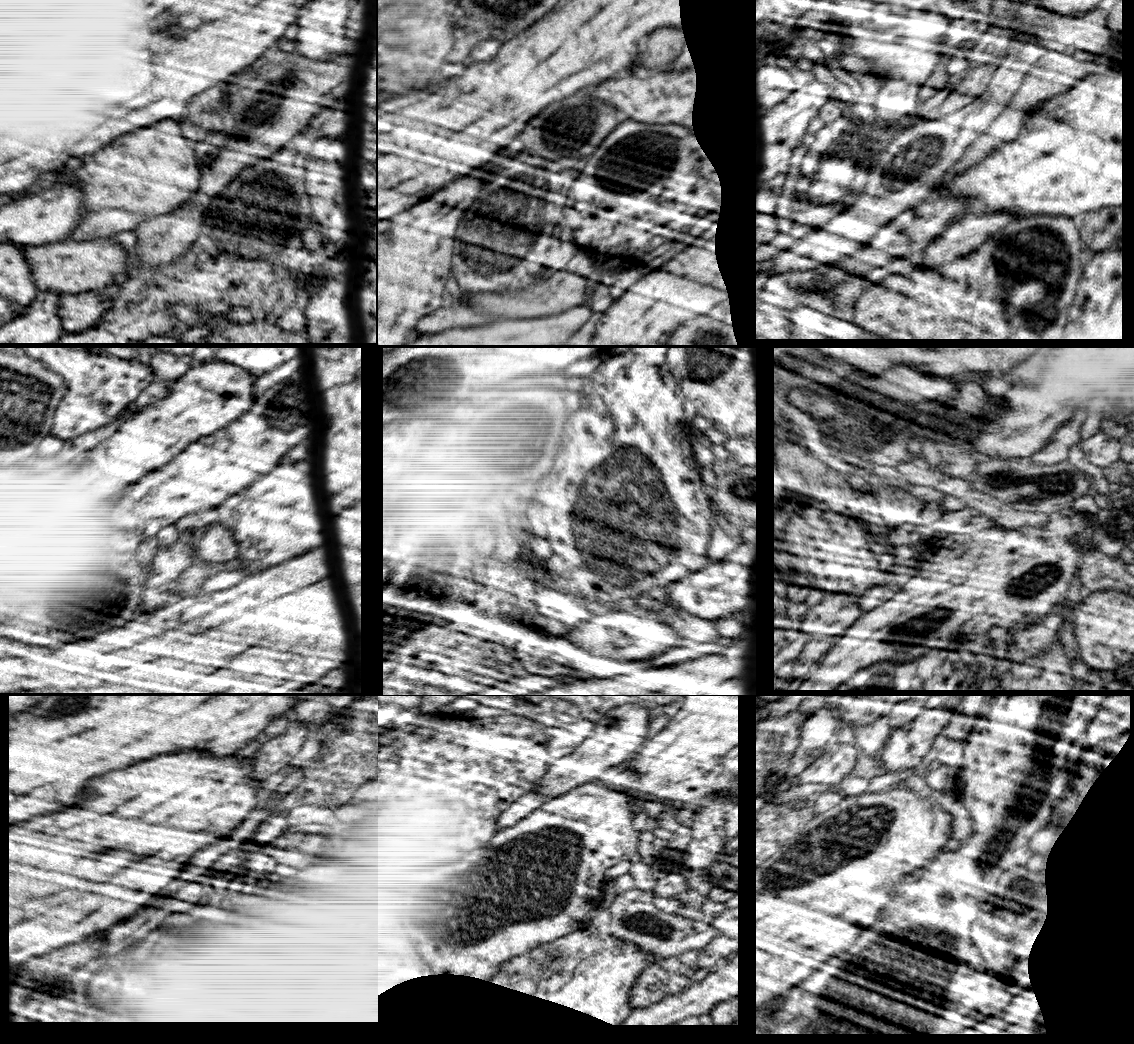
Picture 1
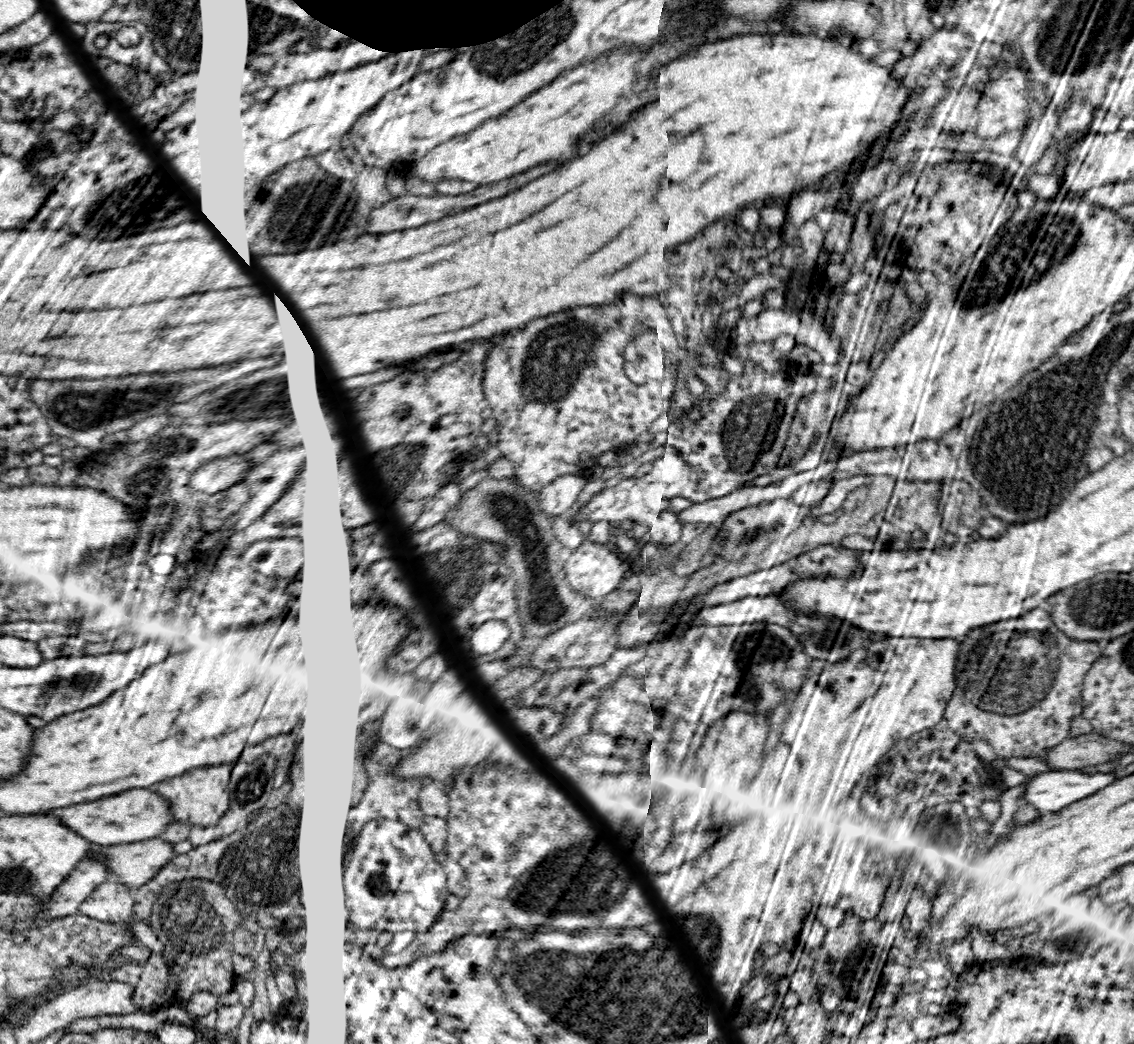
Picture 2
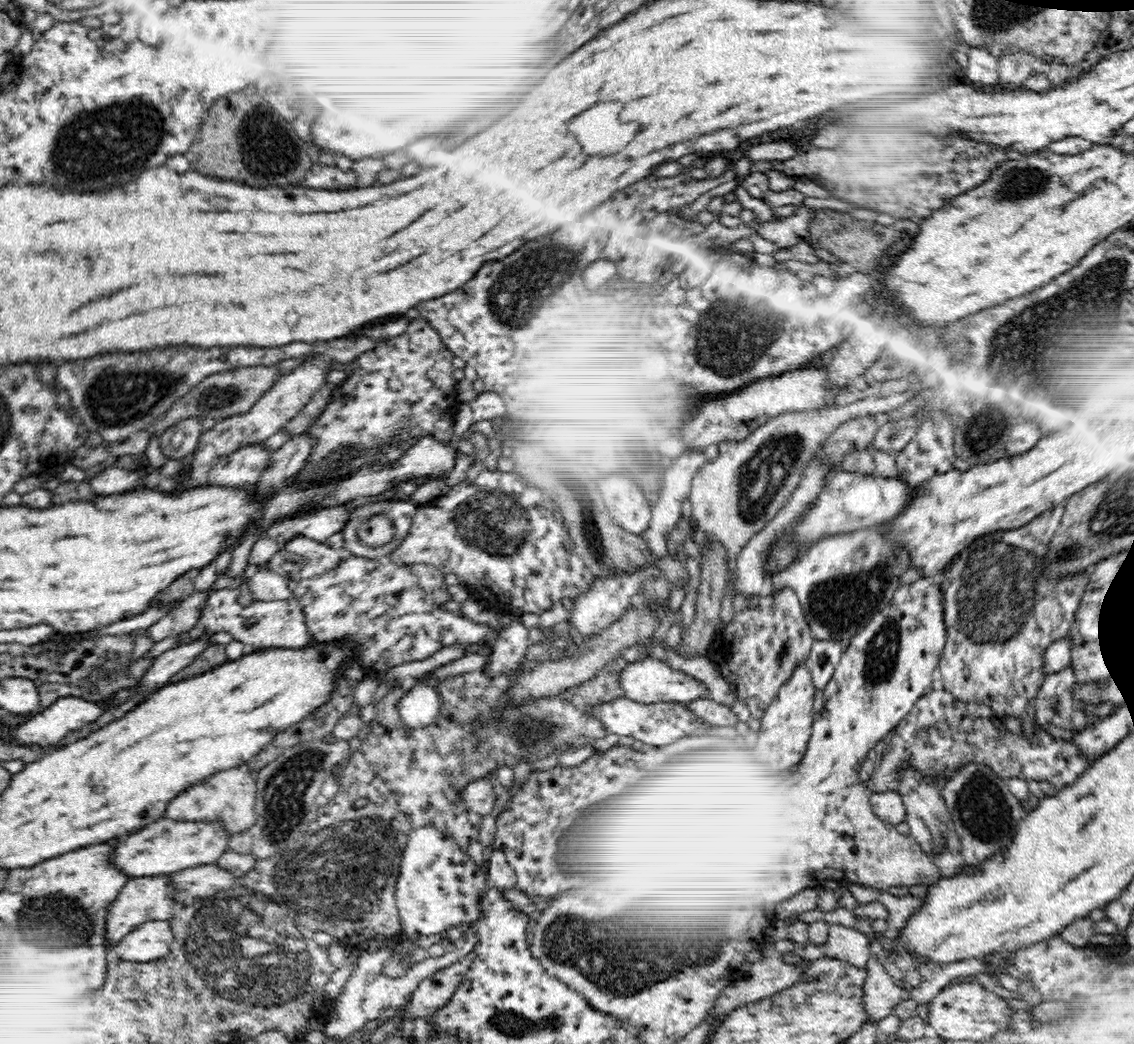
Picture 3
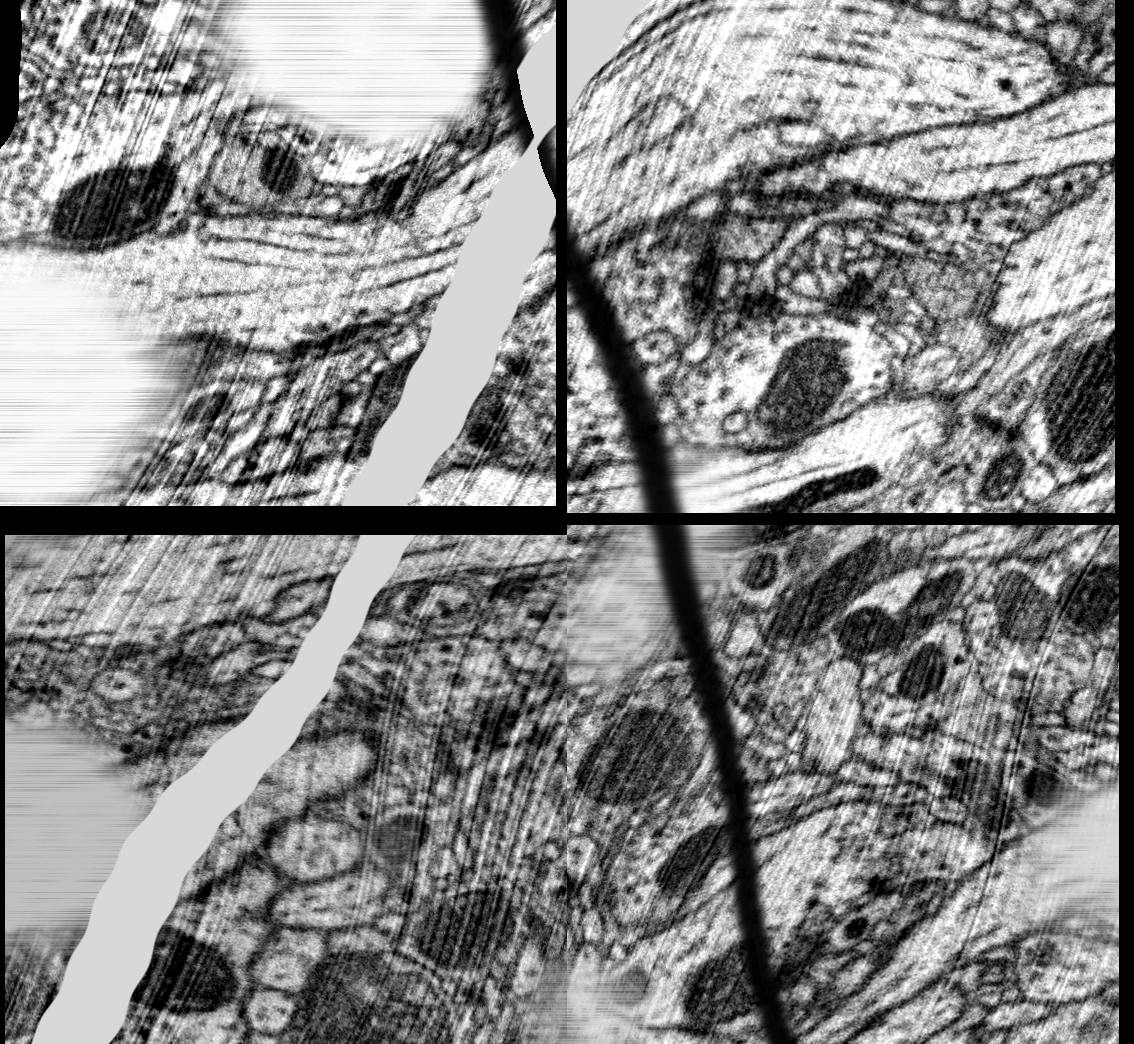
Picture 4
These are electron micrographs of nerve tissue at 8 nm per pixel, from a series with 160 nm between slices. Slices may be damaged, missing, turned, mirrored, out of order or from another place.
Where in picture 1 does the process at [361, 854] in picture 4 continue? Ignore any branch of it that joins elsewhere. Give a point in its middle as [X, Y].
[152, 170]

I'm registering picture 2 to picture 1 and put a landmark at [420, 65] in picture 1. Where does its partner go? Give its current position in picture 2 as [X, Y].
[942, 520]

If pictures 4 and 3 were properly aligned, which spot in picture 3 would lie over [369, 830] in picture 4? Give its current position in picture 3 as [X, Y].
[256, 765]

